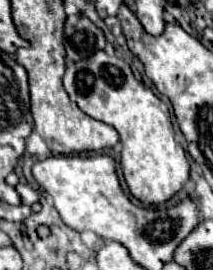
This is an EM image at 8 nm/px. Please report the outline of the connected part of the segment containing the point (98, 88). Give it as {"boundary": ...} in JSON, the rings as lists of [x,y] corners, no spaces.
{"boundary":[[[96,51],[88,59],[68,61],[64,73],[68,97],[92,119],[112,125],[122,141],[122,171],[130,193],[144,203],[162,203],[170,199],[188,181],[190,165],[180,143],[174,139],[170,113],[162,109],[152,89],[134,79],[130,65],[116,55]]]}

